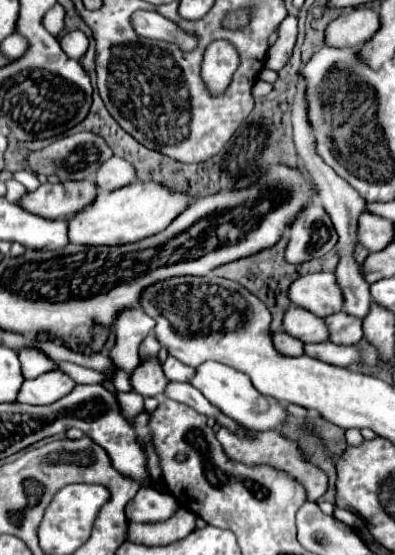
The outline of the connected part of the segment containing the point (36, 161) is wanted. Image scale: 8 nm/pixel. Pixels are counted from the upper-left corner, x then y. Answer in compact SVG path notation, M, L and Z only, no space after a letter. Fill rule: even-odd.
M78 132L78 134L52 142L50 146L46 146L40 152L32 152L28 158L28 164L34 172L46 174L46 176L54 174L60 180L94 180L94 174L98 172L98 168L112 156L114 154L112 154L110 146L104 142L104 138L100 138L92 132Z

